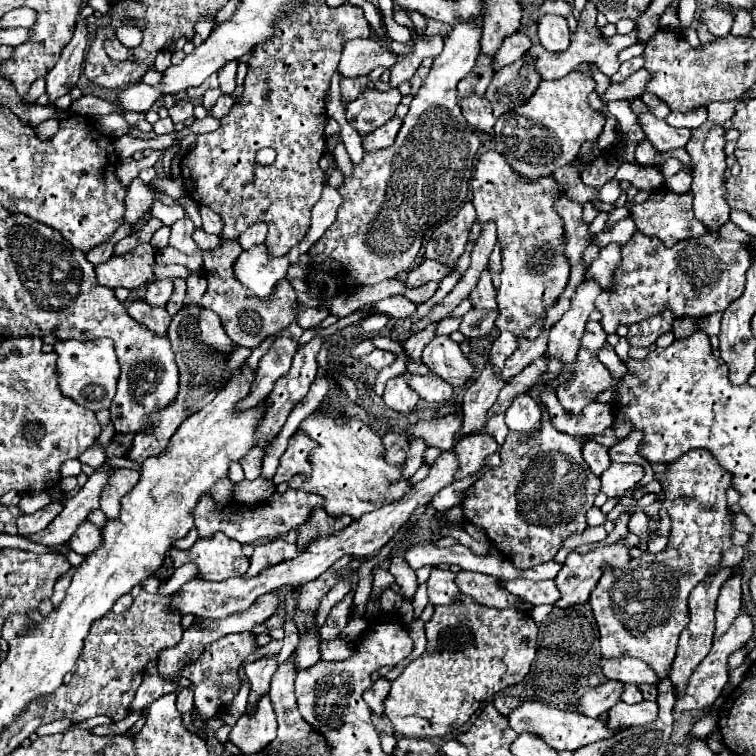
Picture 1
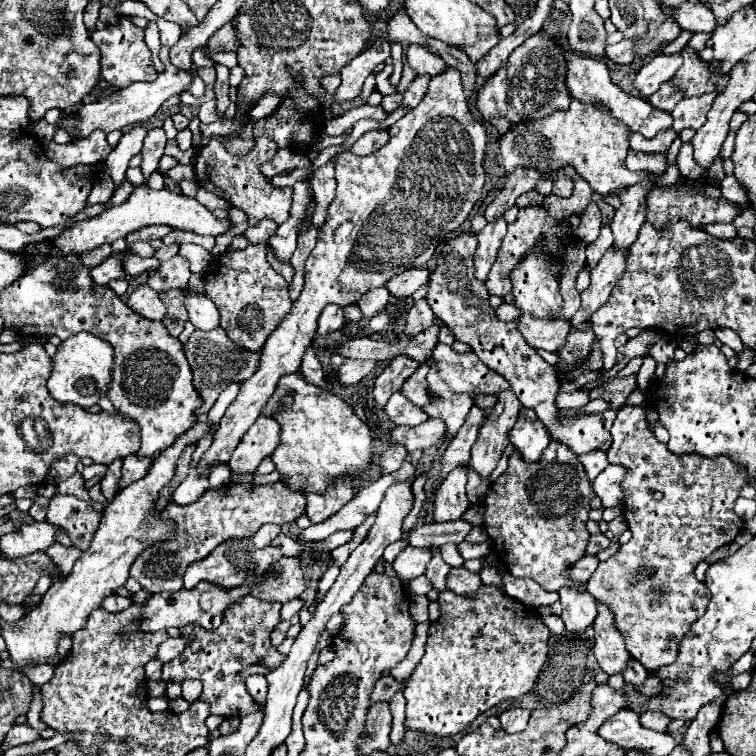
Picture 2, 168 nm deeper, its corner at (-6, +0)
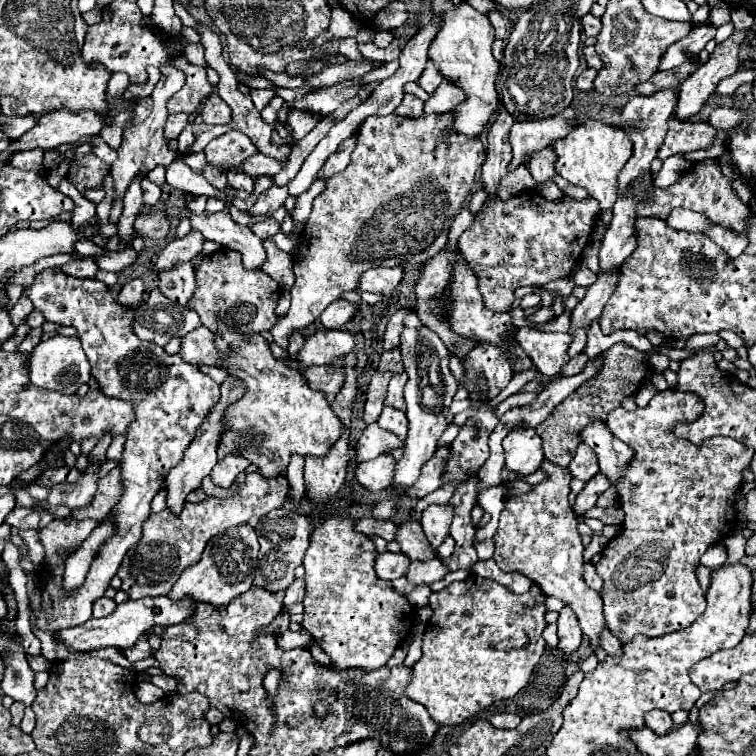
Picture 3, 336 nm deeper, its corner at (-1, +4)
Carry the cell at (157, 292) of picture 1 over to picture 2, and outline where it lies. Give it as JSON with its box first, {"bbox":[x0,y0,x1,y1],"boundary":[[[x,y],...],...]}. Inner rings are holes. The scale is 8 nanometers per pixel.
{"bbox":[149,256,189,292],"boundary":[[[173,256],[167,262],[161,262],[159,270],[149,278],[149,286],[155,292],[167,292],[171,288],[185,288],[189,280],[189,264],[181,256]]]}

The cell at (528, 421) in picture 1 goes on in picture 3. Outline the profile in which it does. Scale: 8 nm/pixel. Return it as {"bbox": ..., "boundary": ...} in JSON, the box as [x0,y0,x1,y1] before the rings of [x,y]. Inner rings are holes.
{"bbox":[504,428,544,476],"boundary":[[[516,428],[512,434],[504,438],[504,452],[506,452],[506,468],[516,472],[518,476],[528,476],[536,472],[544,460],[540,436],[536,430]],[[536,446],[540,446],[540,454],[536,454]]]}

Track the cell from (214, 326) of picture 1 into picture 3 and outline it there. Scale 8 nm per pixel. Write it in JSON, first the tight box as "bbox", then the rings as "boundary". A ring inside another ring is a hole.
{"bbox":[158,262,196,306],"boundary":[[[190,262],[176,264],[174,270],[162,270],[158,274],[158,280],[160,280],[158,282],[160,292],[166,298],[170,298],[170,300],[174,300],[174,302],[178,302],[182,306],[188,304],[188,300],[194,294],[194,288],[196,288],[194,268],[192,268]]]}

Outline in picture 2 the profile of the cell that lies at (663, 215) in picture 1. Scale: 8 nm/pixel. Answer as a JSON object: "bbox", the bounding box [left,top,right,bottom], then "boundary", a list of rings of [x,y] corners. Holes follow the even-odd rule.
{"bbox":[645,188,739,230],"boundary":[[[653,188],[649,194],[647,194],[647,218],[645,222],[651,224],[655,230],[663,230],[669,220],[673,218],[681,218],[681,220],[687,220],[693,228],[703,228],[707,224],[713,224],[713,222],[731,222],[735,216],[739,214],[739,210],[735,210],[733,204],[729,204],[725,198],[721,200],[711,200],[707,196],[703,196],[701,192],[691,192],[687,188]]]}

